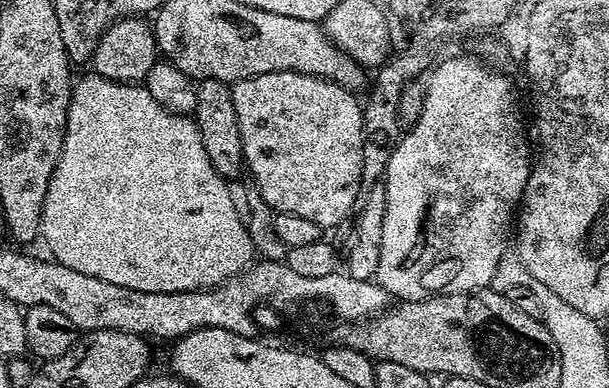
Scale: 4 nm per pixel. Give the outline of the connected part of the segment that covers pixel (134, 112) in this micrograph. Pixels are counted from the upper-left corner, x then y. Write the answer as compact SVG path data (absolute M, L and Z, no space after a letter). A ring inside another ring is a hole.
M88 75L73 86L73 98L69 100L65 138L59 159L55 163L55 171L51 175L51 183L47 187L47 199L43 203L41 216L41 237L50 249L52 260L61 265L71 267L75 271L83 271L83 275L95 275L95 279L107 279L107 283L115 283L115 287L131 287L131 291L199 291L215 289L218 285L236 277L254 260L253 237L233 202L233 193L229 190L230 182L215 171L211 159L207 159L207 147L203 147L203 135L199 135L199 127L192 116L184 113L167 111L151 95L141 83L112 81L106 77Z

